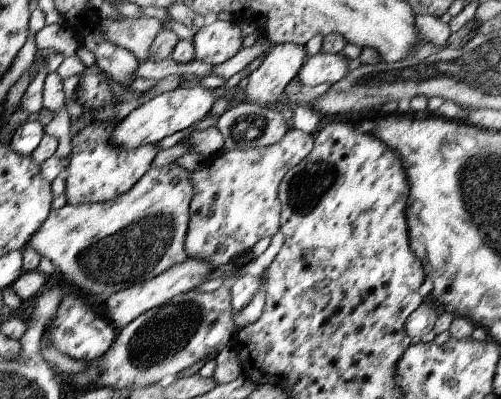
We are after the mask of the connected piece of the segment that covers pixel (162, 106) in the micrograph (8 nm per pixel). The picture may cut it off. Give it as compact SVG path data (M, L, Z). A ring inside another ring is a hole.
M200 84L197 87L189 87L189 89L179 87L174 91L155 96L117 123L115 131L111 133L109 143L121 149L137 149L142 145L159 143L163 137L187 129L204 119L210 113L216 100L214 89L207 89Z

